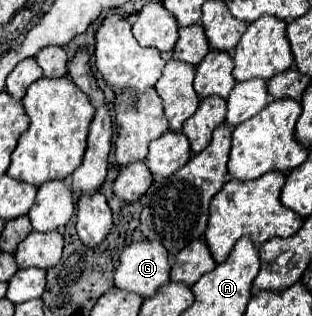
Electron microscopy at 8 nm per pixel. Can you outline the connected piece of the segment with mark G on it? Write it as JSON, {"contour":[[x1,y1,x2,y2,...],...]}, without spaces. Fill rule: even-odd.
{"contour":[[141,239,137,243,131,243,129,247,125,247,125,251,119,257,119,265,115,269,115,287,129,291,129,293,137,293,143,299,149,299,157,293,159,287,163,287,165,283,169,283,169,255,165,249,161,249,161,245,157,245,157,241,147,241]]}

